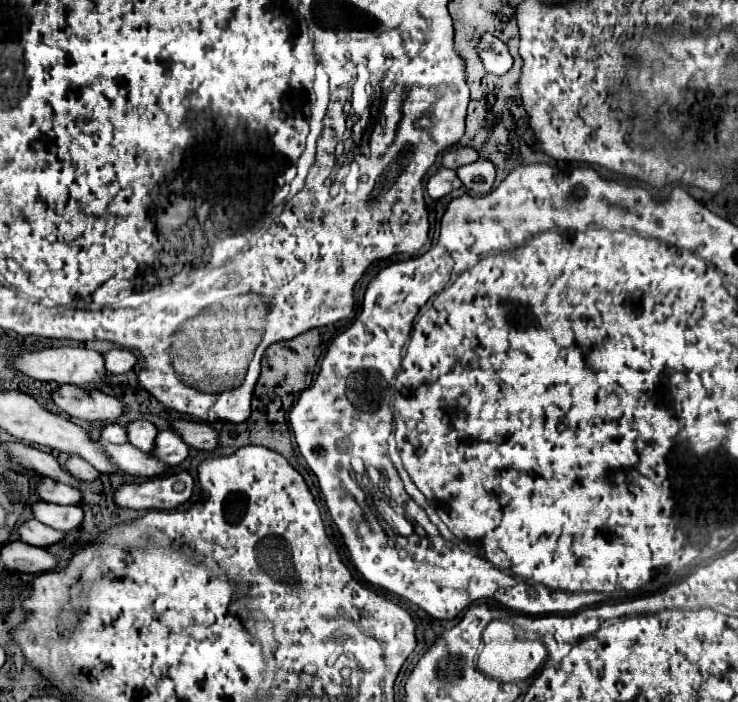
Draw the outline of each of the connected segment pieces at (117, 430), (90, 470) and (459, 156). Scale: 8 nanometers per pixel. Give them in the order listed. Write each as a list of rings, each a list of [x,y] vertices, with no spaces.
[[[108,424],[102,430],[102,442],[110,442],[110,444],[126,444],[128,442],[128,432],[124,426],[120,424]]]
[[[80,456],[68,458],[68,462],[64,464],[64,468],[66,468],[70,474],[74,474],[76,478],[86,480],[86,482],[92,482],[92,480],[100,478],[100,472],[96,472],[96,468],[90,466],[86,460],[82,460]]]
[[[456,148],[456,150],[448,150],[444,156],[442,156],[442,166],[444,168],[460,168],[464,164],[472,164],[478,160],[478,152],[474,148]]]

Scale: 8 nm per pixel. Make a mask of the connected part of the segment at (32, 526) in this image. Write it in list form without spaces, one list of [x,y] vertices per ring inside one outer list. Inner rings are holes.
[[[28,520],[18,528],[20,540],[28,542],[32,546],[52,546],[64,540],[66,534],[62,534],[60,530],[48,528],[46,524],[40,524],[38,520]]]

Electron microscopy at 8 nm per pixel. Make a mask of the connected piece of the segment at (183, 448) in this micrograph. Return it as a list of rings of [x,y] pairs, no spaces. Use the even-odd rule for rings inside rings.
[[[164,430],[156,438],[154,456],[168,466],[178,466],[190,454],[190,446],[184,444],[182,436],[176,430]]]

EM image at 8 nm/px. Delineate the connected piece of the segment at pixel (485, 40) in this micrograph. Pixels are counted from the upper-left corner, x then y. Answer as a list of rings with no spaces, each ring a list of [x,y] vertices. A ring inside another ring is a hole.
[[[492,34],[482,36],[482,40],[478,44],[478,54],[480,54],[486,70],[490,74],[496,74],[496,76],[506,74],[514,62],[510,52],[508,52],[508,46]]]

